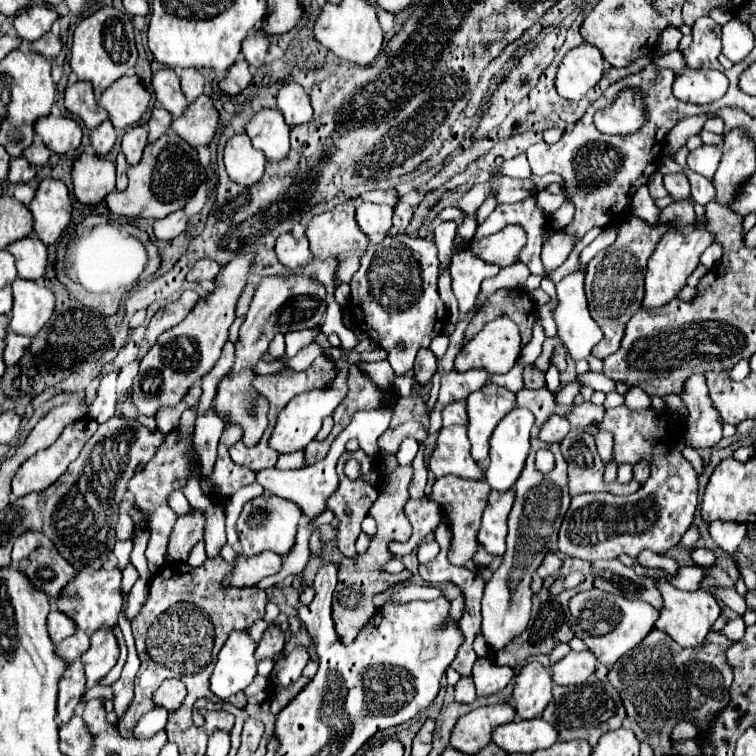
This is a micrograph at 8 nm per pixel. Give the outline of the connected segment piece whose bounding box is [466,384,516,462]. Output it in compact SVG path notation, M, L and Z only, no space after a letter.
M486 384L478 392L472 392L466 398L468 404L468 438L472 444L472 458L478 462L488 458L488 440L494 432L494 426L516 408L516 394L498 386Z

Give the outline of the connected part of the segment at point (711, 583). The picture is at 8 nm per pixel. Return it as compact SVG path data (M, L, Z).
M715 566L705 569L708 572L708 578L702 580L701 589L712 592L718 600L728 604L736 614L744 616L744 612L748 610L746 600L738 596L738 592L734 588L734 582L728 578L728 574Z

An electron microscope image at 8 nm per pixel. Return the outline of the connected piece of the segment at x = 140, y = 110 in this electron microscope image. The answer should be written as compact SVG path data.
M126 74L118 78L98 100L98 104L110 114L110 122L116 130L126 130L136 126L150 102L150 92L144 88L136 74Z

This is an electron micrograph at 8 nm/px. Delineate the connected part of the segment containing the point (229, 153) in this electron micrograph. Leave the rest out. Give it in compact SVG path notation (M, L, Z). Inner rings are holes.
M242 132L242 134L232 136L226 142L226 148L224 148L224 164L226 164L228 176L234 182L244 184L244 186L252 186L264 174L266 156L262 156L262 152L258 152L250 144L250 138Z

